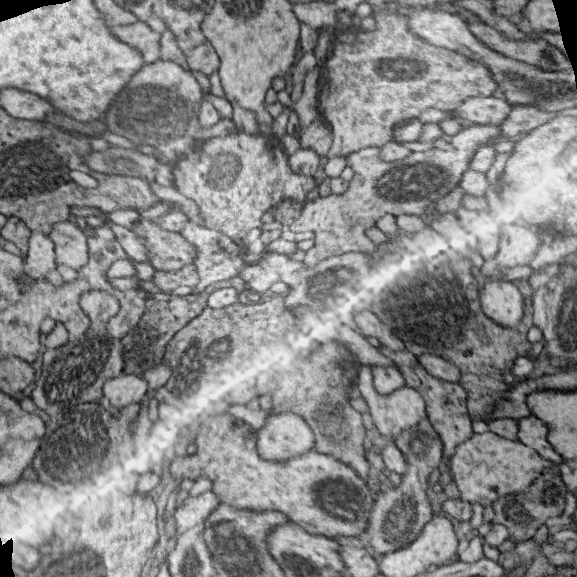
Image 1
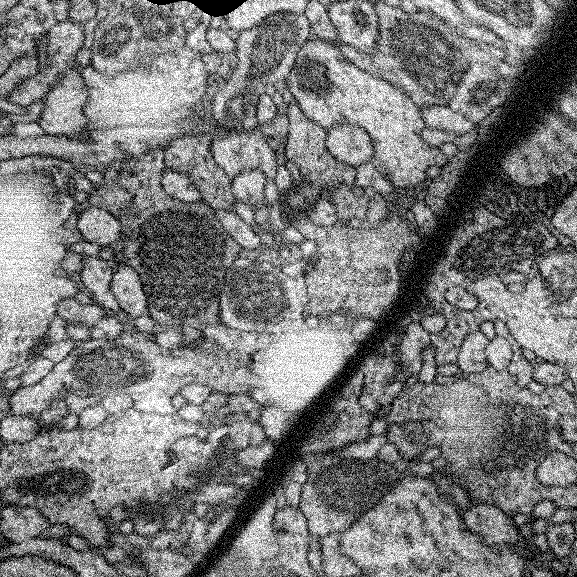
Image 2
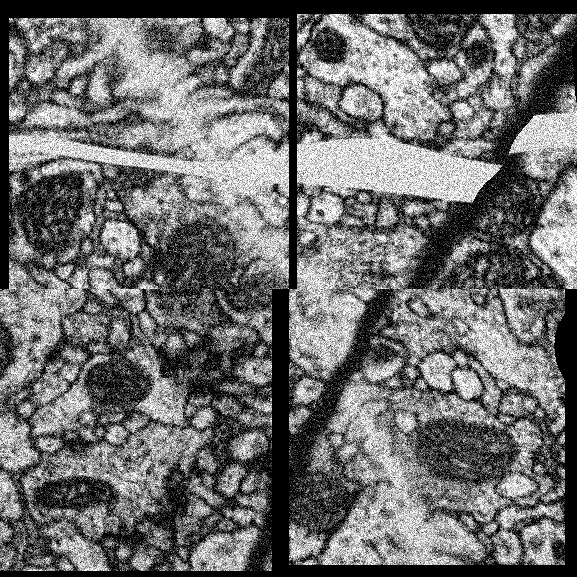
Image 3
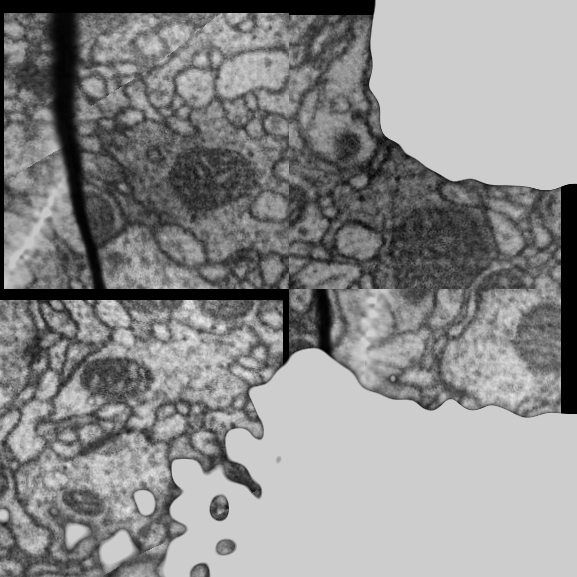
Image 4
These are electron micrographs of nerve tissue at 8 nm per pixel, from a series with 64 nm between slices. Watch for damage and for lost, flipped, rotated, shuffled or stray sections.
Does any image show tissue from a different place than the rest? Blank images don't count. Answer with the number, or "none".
none

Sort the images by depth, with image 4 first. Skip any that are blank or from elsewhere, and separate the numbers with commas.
4, 1, 2, 3

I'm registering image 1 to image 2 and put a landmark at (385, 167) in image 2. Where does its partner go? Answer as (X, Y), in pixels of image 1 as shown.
(242, 434)

